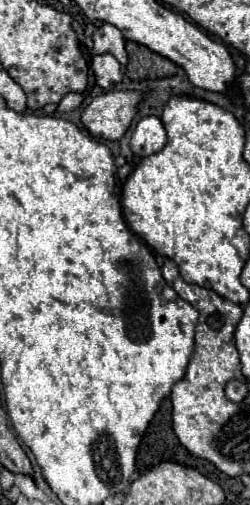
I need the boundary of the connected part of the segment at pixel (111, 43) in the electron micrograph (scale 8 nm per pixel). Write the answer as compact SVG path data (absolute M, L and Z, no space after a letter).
M112 24L100 26L94 32L92 40L94 40L94 52L96 54L112 54L122 66L126 66L128 56L124 50L124 36L116 26L112 26Z

